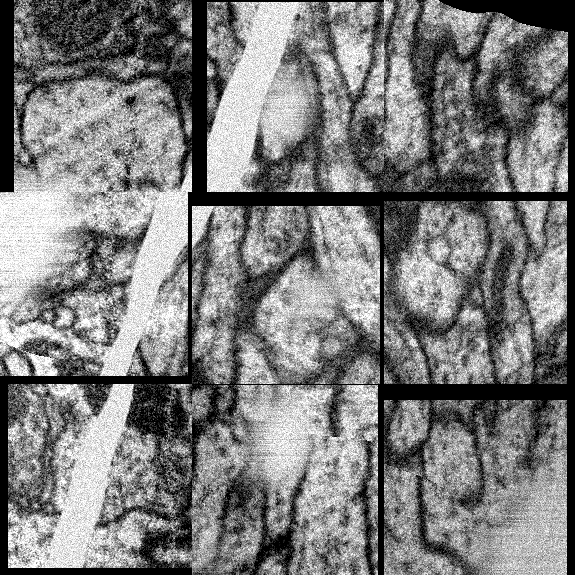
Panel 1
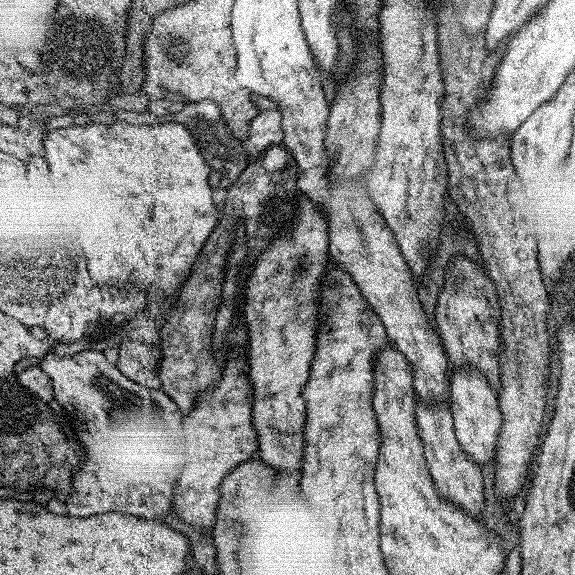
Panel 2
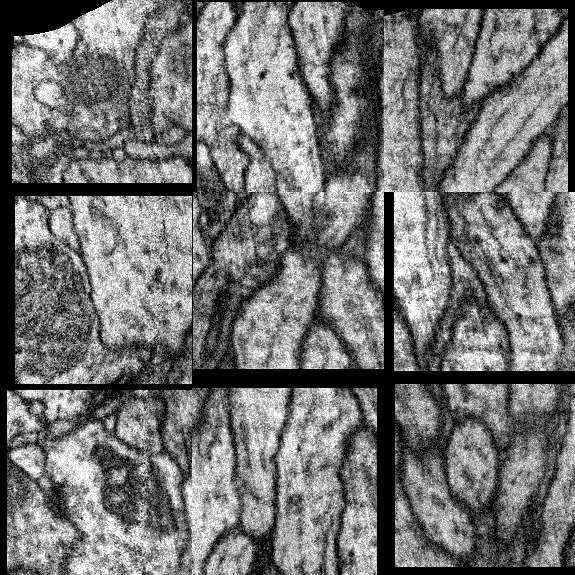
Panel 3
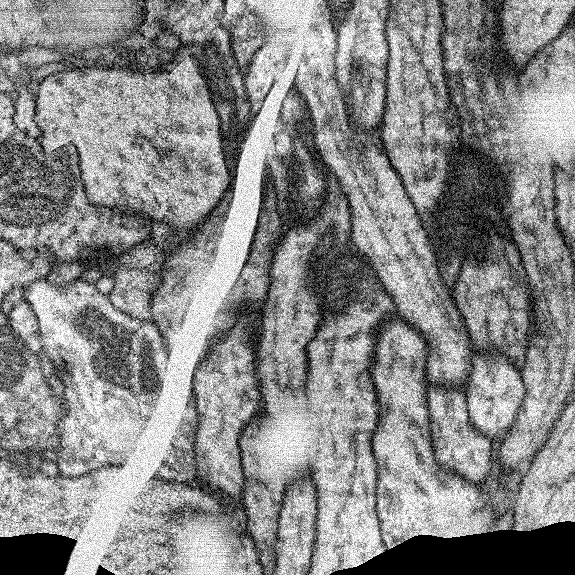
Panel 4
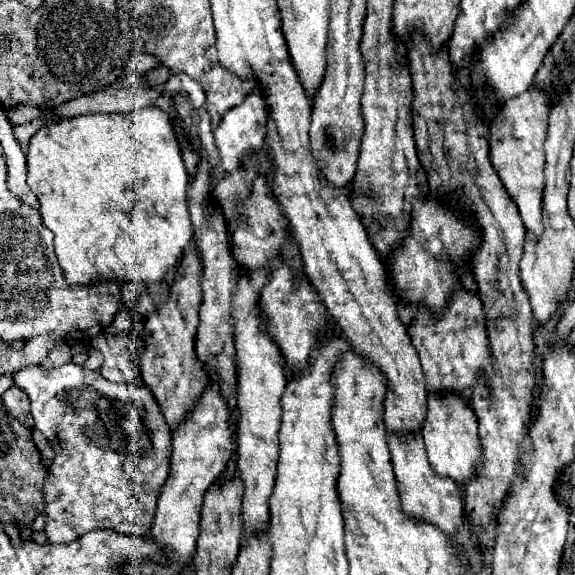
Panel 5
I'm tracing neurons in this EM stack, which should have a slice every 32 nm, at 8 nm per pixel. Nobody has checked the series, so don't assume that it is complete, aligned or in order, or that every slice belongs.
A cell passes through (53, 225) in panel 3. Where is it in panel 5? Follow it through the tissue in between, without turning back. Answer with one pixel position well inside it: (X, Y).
(17, 161)

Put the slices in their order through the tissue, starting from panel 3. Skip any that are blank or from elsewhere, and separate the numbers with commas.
3, 2, 4, 5, 1

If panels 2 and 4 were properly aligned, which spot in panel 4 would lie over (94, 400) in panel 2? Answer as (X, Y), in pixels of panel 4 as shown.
(84, 344)

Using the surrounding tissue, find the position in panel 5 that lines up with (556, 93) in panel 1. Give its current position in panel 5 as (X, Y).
(529, 87)

